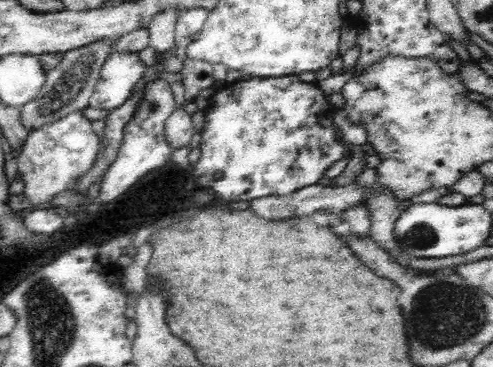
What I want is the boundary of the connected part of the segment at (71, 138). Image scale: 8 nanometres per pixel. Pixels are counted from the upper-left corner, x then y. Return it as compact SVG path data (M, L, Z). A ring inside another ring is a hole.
M78 110L27 134L27 139L23 142L22 150L16 159L17 170L24 175L23 194L31 203L50 202L54 196L69 190L77 179L92 168L100 147L100 139L92 129L92 122L84 116L82 110Z

